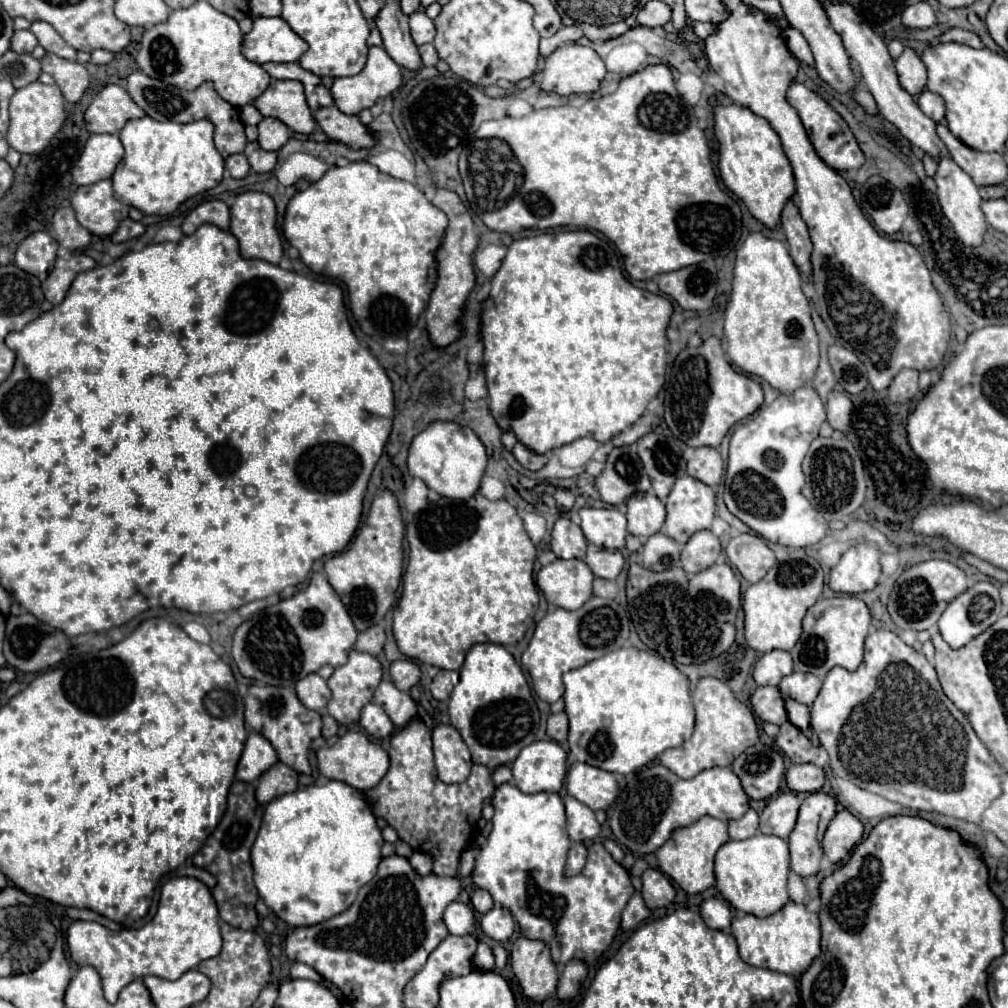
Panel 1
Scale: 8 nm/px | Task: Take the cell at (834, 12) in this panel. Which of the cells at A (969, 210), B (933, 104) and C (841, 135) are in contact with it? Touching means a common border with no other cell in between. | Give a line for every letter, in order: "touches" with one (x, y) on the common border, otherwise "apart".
A: touches (943, 157)
B: touches (923, 111)
C: apart

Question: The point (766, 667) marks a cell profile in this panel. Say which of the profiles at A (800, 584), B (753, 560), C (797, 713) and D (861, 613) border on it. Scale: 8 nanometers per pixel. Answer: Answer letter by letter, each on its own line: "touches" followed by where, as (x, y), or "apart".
A: touches (775, 649)
B: apart
C: apart
D: touches (792, 660)

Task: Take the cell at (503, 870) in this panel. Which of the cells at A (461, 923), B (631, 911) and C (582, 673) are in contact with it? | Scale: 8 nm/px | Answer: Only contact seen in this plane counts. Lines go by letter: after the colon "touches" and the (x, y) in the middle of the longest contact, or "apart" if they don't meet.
A: apart
B: touches (625, 908)
C: apart

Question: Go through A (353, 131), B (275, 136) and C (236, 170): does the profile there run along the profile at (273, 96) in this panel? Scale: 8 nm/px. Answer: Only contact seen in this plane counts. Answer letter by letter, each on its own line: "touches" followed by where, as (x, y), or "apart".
A: touches (314, 119)
B: touches (281, 121)
C: apart

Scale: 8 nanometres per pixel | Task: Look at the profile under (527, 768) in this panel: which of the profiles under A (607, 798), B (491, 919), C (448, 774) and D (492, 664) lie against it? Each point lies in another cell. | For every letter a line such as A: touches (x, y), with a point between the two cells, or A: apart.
A: touches (565, 778)
B: apart
C: apart
D: touches (521, 750)

